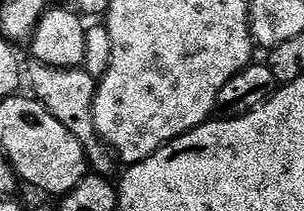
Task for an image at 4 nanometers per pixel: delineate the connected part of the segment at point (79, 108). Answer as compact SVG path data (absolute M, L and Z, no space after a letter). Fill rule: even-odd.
M36 63L30 66L27 69L27 85L33 88L32 96L44 109L51 111L51 115L55 115L55 119L59 119L59 123L63 123L63 127L67 127L67 131L79 139L79 143L83 143L90 170L101 177L112 178L114 154L95 131L93 123L93 97L97 94L98 78L87 75L84 67L56 69Z

